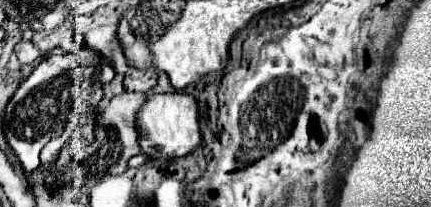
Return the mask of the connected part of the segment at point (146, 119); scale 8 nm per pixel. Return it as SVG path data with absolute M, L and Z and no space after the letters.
M185 92L149 96L141 106L141 110L137 112L137 130L139 130L139 146L147 158L169 160L177 156L187 156L201 144L199 112L195 98Z

